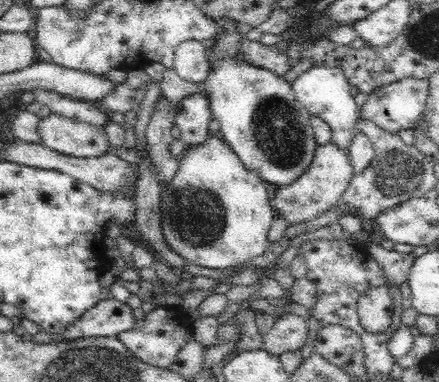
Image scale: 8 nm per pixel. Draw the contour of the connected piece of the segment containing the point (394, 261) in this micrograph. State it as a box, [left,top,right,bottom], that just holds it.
[364,241,415,287]

